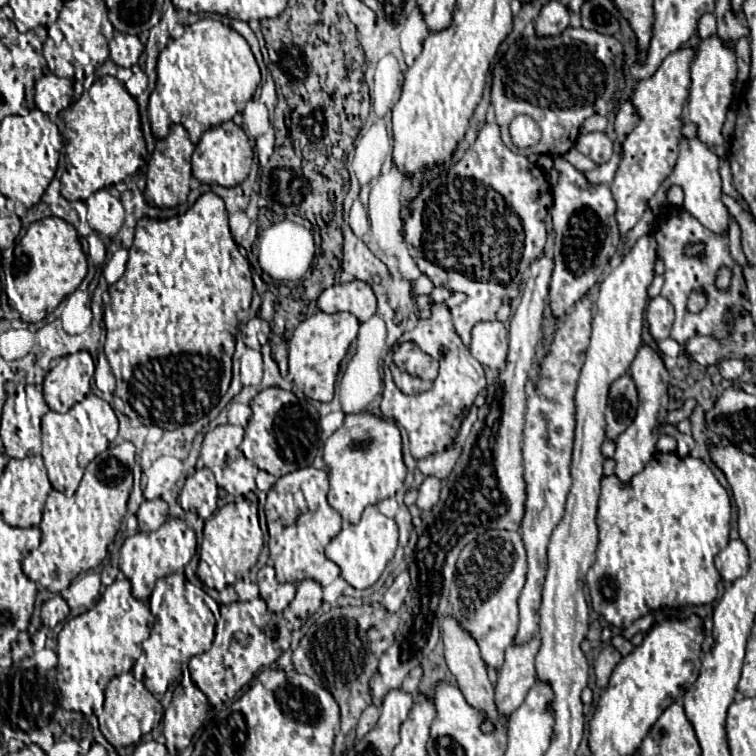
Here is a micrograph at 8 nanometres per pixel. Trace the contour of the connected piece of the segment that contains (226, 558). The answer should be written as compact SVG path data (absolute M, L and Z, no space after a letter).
M236 499L220 507L216 515L208 517L208 521L204 523L200 557L208 563L216 589L222 591L226 585L232 585L238 579L248 579L248 573L256 565L263 546L264 534L260 528L258 507L248 499Z

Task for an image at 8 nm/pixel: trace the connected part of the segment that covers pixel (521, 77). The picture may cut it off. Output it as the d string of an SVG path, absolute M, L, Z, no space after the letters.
M568 27L558 37L518 39L494 67L492 105L504 145L508 145L514 153L518 151L518 147L510 141L508 123L516 115L530 115L538 123L542 139L524 153L540 153L550 157L566 155L568 149L574 147L584 119L600 113L614 99L618 89L614 59L622 59L622 55L624 47L620 41L582 27Z

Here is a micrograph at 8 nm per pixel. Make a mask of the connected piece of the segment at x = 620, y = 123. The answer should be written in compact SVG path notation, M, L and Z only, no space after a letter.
M626 101L622 107L620 107L620 111L618 111L618 115L616 115L616 133L618 133L618 145L620 145L620 141L624 139L624 135L634 127L638 123L638 117L634 115L634 107L632 107L632 103L630 101Z

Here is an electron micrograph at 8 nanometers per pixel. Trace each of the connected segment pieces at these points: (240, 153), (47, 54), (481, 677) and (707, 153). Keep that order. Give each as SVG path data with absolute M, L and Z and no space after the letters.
M226 121L222 125L216 125L208 129L200 143L196 145L192 153L192 173L198 181L208 183L208 185L222 185L222 187L236 187L240 185L250 171L254 159L252 145L244 133L242 127L238 127L234 121Z
M57 23L47 28L47 40L43 45L43 56L49 70L58 77L84 79L95 73L90 55L82 51L78 41L65 40Z
M448 617L448 619L444 621L442 629L444 629L444 651L446 651L448 669L450 669L450 673L458 679L458 687L462 689L462 693L464 693L468 705L472 705L472 707L484 717L484 721L482 721L484 733L492 733L500 713L496 713L496 705L492 705L492 697L494 697L494 693L492 693L492 683L490 683L490 679L488 679L486 665L484 665L484 661L480 659L478 645L476 645L476 641L474 641L470 635L466 635L466 633L460 629L458 621L452 619L452 617Z
M680 137L680 157L678 157L678 163L672 171L672 175L660 185L660 189L656 191L656 195L648 202L648 207L651 210L656 210L661 205L664 205L664 197L668 193L668 189L672 185L678 185L682 187L684 191L684 209L694 215L704 227L708 227L710 231L716 231L716 233L724 233L728 229L728 209L722 205L720 201L720 175L718 175L718 155L714 151L710 151L698 137Z

